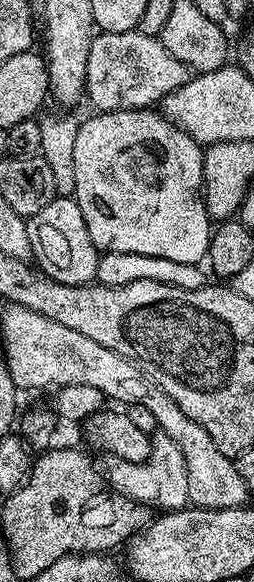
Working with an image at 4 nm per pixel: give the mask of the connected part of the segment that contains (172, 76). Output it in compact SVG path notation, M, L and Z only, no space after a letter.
M137 30L99 31L92 42L92 50L88 50L85 99L91 100L98 112L150 108L186 83L191 75L189 68L185 68L176 58L172 58L172 54L168 54L157 36L149 36Z

